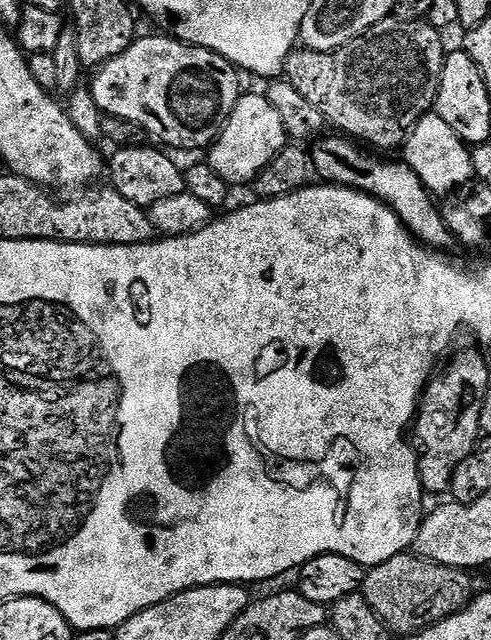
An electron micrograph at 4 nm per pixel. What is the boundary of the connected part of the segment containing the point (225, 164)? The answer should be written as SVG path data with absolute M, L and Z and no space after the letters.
M245 92L238 99L230 119L224 124L219 137L206 153L206 162L229 187L255 182L256 176L279 155L290 138L282 127L282 116L275 110L263 92Z

